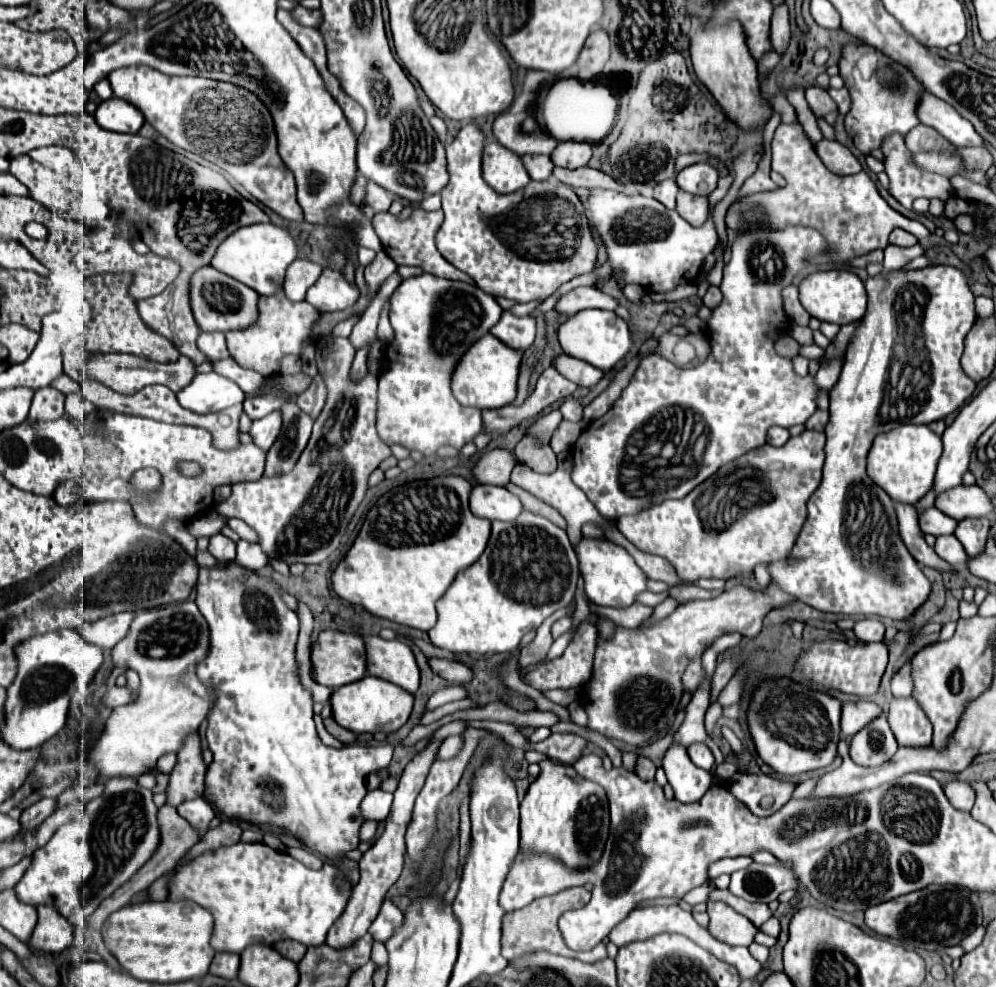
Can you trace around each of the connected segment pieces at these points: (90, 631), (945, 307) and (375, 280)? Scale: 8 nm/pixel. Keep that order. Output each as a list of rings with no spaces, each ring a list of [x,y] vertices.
[[[132,612],[114,614],[114,616],[108,616],[108,618],[96,620],[96,622],[82,624],[82,628],[78,632],[82,634],[82,638],[86,642],[100,646],[104,650],[110,650],[118,640],[122,640],[122,636],[126,636],[132,618],[134,618]]]
[[[928,266],[928,268],[922,268],[922,270],[912,270],[912,272],[902,272],[902,270],[896,270],[896,272],[882,272],[880,276],[876,276],[876,278],[868,278],[868,282],[866,282],[866,290],[868,290],[868,310],[866,310],[866,314],[864,314],[864,318],[860,320],[860,326],[858,326],[858,330],[856,330],[856,334],[852,336],[852,340],[850,340],[850,344],[848,344],[848,350],[846,350],[846,358],[844,358],[844,366],[842,366],[842,372],[840,372],[840,378],[838,378],[838,382],[834,384],[834,388],[830,390],[830,422],[828,422],[828,426],[826,426],[826,462],[824,462],[824,476],[822,476],[822,482],[820,482],[820,486],[816,488],[816,492],[812,494],[812,498],[808,500],[808,518],[806,518],[806,524],[804,524],[804,528],[802,528],[802,532],[800,532],[800,536],[798,536],[798,540],[796,540],[796,544],[794,544],[794,548],[792,548],[792,556],[794,556],[794,560],[790,560],[790,558],[784,558],[784,560],[778,560],[778,562],[774,562],[774,564],[770,564],[770,572],[772,572],[772,582],[776,582],[784,592],[788,592],[788,594],[792,594],[796,600],[800,600],[800,602],[804,602],[804,604],[808,604],[808,606],[812,606],[812,608],[816,608],[816,610],[820,610],[820,612],[832,612],[832,614],[850,614],[850,616],[854,616],[854,614],[870,614],[870,616],[882,616],[882,618],[892,618],[892,620],[906,620],[906,618],[910,618],[926,600],[928,600],[928,594],[930,594],[930,590],[932,590],[932,584],[930,584],[930,580],[924,576],[924,572],[920,570],[920,566],[918,566],[918,562],[910,556],[910,552],[908,552],[908,548],[904,546],[904,542],[902,542],[902,538],[900,538],[900,532],[898,532],[898,520],[896,520],[896,510],[894,510],[894,500],[880,488],[880,486],[876,486],[876,484],[872,484],[872,480],[868,478],[868,474],[866,474],[866,454],[868,454],[868,450],[870,450],[870,446],[872,446],[872,440],[878,436],[878,434],[882,434],[882,432],[888,432],[888,430],[892,430],[892,428],[896,428],[896,426],[902,426],[902,424],[930,424],[930,422],[934,422],[934,420],[942,420],[942,418],[946,418],[948,414],[952,414],[958,406],[962,406],[964,404],[964,400],[966,398],[970,398],[972,396],[972,392],[974,392],[974,388],[976,388],[976,384],[974,384],[974,380],[972,378],[968,378],[966,374],[964,374],[964,370],[962,370],[962,366],[960,366],[960,356],[962,356],[962,352],[964,352],[964,338],[966,338],[966,334],[970,332],[970,328],[972,328],[972,324],[974,324],[974,320],[976,320],[976,312],[974,312],[974,294],[970,292],[970,288],[968,288],[968,284],[966,284],[966,276],[960,272],[960,270],[956,270],[956,268],[952,268],[952,266]]]
[[[378,252],[376,258],[372,260],[372,264],[366,266],[366,272],[364,272],[364,278],[372,290],[372,294],[376,294],[376,288],[378,284],[382,284],[392,272],[396,272],[396,264],[390,256],[386,256],[386,252]]]

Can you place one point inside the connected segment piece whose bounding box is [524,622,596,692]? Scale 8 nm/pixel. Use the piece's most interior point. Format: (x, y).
(572, 670)

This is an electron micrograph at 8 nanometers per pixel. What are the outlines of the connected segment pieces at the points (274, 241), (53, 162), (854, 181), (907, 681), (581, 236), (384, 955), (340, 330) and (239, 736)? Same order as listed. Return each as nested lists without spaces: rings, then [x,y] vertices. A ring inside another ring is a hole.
[[[268,222],[268,224],[250,224],[238,228],[230,238],[226,238],[218,246],[210,264],[218,272],[232,276],[234,280],[256,290],[258,294],[272,296],[274,292],[278,292],[280,284],[284,282],[284,272],[294,258],[296,258],[296,244],[292,236],[286,230]]]
[[[58,146],[38,148],[38,150],[30,152],[28,156],[34,162],[40,162],[40,164],[52,168],[54,172],[76,172],[80,168],[80,160],[74,158],[74,154],[68,152],[68,148],[58,148]]]
[[[800,122],[780,124],[776,128],[772,148],[788,148],[788,184],[772,192],[760,192],[752,196],[738,198],[728,214],[726,226],[738,234],[750,232],[752,228],[788,228],[788,226],[808,226],[818,230],[830,244],[826,252],[814,256],[812,264],[828,262],[848,262],[856,256],[868,254],[876,248],[888,246],[888,236],[894,228],[908,230],[916,238],[924,238],[930,232],[918,220],[910,220],[900,212],[892,210],[886,200],[878,194],[876,184],[864,170],[856,176],[838,176],[830,172],[818,158],[812,142],[806,138]]]
[[[912,658],[894,674],[892,678],[892,694],[896,698],[912,696]]]
[[[470,122],[462,126],[458,136],[450,146],[446,146],[446,158],[448,158],[448,172],[450,172],[450,182],[448,186],[440,192],[442,196],[442,210],[446,214],[446,220],[442,228],[436,234],[436,246],[440,254],[458,270],[466,272],[472,276],[472,280],[482,288],[486,294],[492,296],[504,296],[514,302],[532,302],[532,300],[546,300],[552,296],[564,282],[572,280],[578,274],[588,274],[596,268],[596,256],[598,256],[598,246],[594,246],[594,238],[590,232],[588,218],[584,214],[582,202],[564,184],[554,184],[554,182],[534,182],[514,194],[498,194],[490,190],[490,186],[482,180],[482,148],[484,148],[484,134],[482,130]],[[526,238],[546,238],[542,240],[542,246],[538,246],[538,252],[528,252]],[[548,252],[572,252],[570,258],[564,260],[546,260]]]
[[[374,944],[374,948],[372,948],[372,962],[376,964],[376,968],[388,964],[388,952],[386,952],[384,944]]]
[[[350,316],[350,318],[346,318],[346,320],[342,320],[340,324],[336,324],[336,328],[334,328],[334,336],[344,336],[344,338],[348,338],[350,336],[350,332],[352,332],[352,326],[358,322],[358,318],[360,316]]]
[[[228,562],[220,568],[200,568],[200,576],[196,582],[196,606],[202,612],[202,616],[206,618],[208,626],[210,626],[210,652],[206,656],[206,660],[202,660],[198,664],[198,676],[204,684],[214,686],[218,700],[216,706],[210,710],[208,714],[208,748],[214,754],[212,764],[208,766],[206,772],[206,790],[204,790],[204,798],[214,804],[218,808],[220,814],[224,814],[226,818],[234,818],[234,820],[242,820],[242,822],[250,822],[250,824],[270,824],[282,830],[288,830],[292,836],[296,836],[306,848],[320,852],[322,856],[326,856],[328,860],[332,860],[334,864],[342,862],[346,858],[348,850],[356,850],[360,844],[360,826],[366,822],[366,818],[362,816],[360,810],[360,802],[366,796],[366,776],[370,772],[382,770],[384,766],[390,764],[392,760],[392,750],[394,746],[390,744],[382,744],[382,746],[358,746],[358,744],[350,744],[343,746],[340,750],[330,748],[322,744],[322,740],[316,734],[316,726],[312,720],[312,696],[308,690],[302,688],[302,684],[296,678],[296,658],[294,658],[294,648],[296,648],[296,638],[298,638],[298,616],[284,604],[282,600],[282,586],[268,578],[268,576],[260,576],[252,570],[242,568],[236,562]]]

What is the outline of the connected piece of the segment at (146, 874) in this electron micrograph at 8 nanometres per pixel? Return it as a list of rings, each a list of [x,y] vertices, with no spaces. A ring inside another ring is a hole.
[[[164,804],[164,806],[158,810],[158,824],[160,824],[160,846],[158,846],[158,850],[156,850],[154,856],[144,864],[144,868],[136,872],[136,876],[132,876],[122,888],[118,888],[118,892],[114,892],[110,898],[106,898],[106,900],[98,906],[98,910],[96,910],[96,914],[94,914],[96,918],[102,918],[102,920],[104,920],[106,916],[110,916],[110,912],[114,912],[114,910],[118,910],[118,908],[130,904],[130,900],[132,900],[134,894],[146,890],[154,880],[158,880],[158,878],[164,876],[166,872],[174,870],[176,864],[186,856],[186,852],[188,852],[194,844],[200,842],[198,830],[190,828],[190,824],[188,824],[184,818],[180,818],[178,812],[176,812],[172,806],[166,806],[166,804]]]

